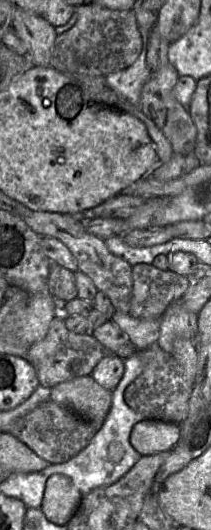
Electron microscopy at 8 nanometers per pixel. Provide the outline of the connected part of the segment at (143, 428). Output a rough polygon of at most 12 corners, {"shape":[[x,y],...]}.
{"shape":[[136,423],[130,443],[142,456],[171,451],[180,425]]}

